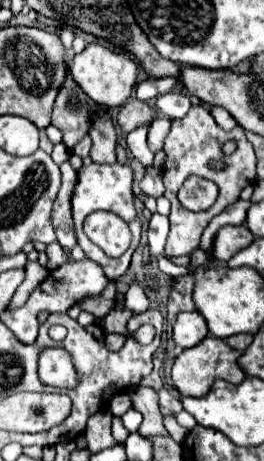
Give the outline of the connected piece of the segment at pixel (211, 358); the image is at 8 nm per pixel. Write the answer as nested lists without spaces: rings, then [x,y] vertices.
[[[206,337],[204,341],[200,341],[196,347],[184,349],[176,359],[174,359],[174,367],[172,367],[172,381],[176,385],[176,389],[180,391],[180,395],[188,395],[188,397],[204,397],[202,393],[208,393],[212,387],[214,379],[224,379],[230,383],[242,383],[244,381],[244,371],[238,365],[238,357],[240,351],[232,349],[230,345],[226,345],[222,339],[216,337]]]

